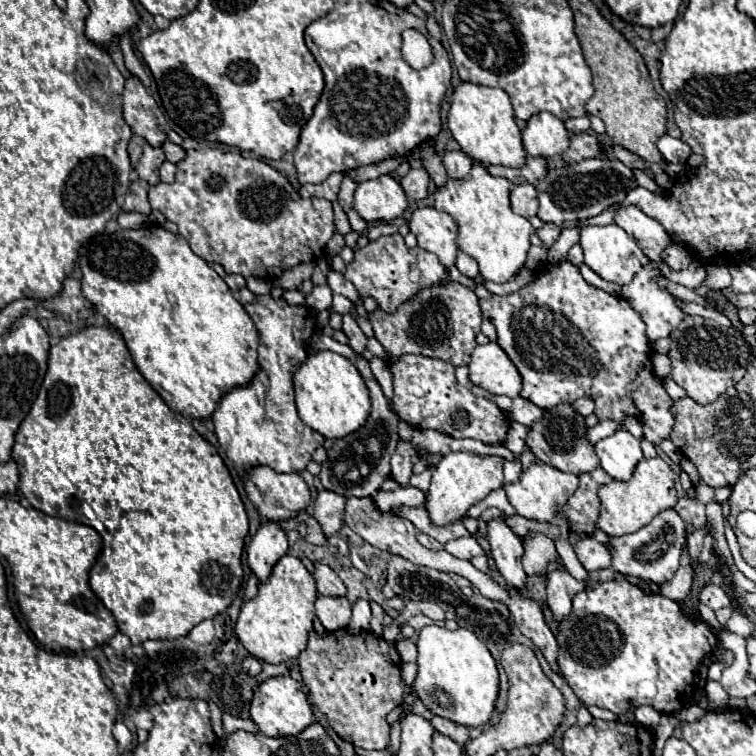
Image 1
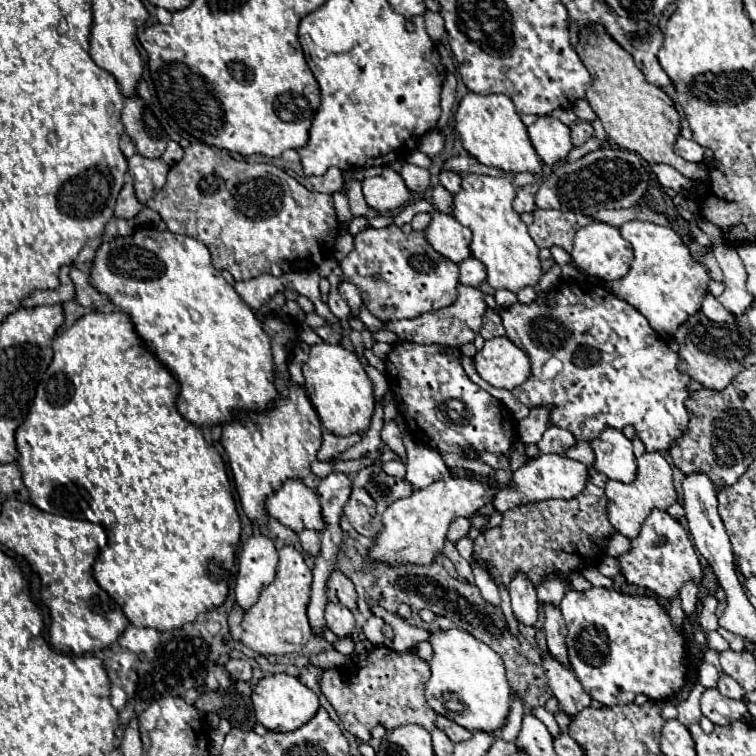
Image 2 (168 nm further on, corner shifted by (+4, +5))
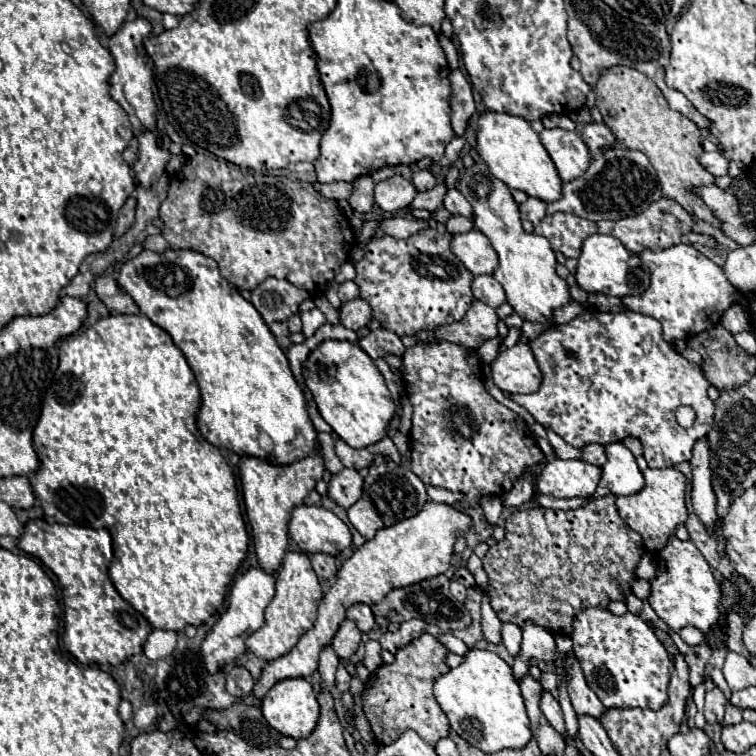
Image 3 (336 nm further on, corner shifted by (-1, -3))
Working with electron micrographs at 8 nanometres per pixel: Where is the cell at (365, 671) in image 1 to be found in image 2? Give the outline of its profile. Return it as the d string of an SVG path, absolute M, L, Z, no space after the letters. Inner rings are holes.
M374 646L364 666L354 672L350 668L328 668L318 686L338 712L344 728L358 740L368 742L376 724L384 724L386 730L394 730L402 724L418 724L429 732L436 727L437 713L424 698L426 678L430 678L430 668L414 652L398 654L386 646Z

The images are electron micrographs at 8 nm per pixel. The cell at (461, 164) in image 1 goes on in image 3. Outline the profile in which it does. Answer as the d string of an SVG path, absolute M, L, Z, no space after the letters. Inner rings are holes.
M453 188L445 194L445 200L443 200L443 206L451 212L451 214L461 214L465 218L473 218L473 210L471 210L471 204L463 198L463 194Z

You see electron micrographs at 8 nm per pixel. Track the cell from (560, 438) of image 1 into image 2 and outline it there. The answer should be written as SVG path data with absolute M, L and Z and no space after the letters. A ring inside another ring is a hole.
M578 442L570 450L566 450L564 456L570 458L570 460L576 460L576 462L582 462L588 468L594 464L594 452L592 452L592 448L590 448L588 442Z

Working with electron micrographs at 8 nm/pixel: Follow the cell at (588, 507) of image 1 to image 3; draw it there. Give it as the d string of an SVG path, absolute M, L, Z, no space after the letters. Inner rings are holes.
M615 496L593 498L575 510L529 508L515 510L505 520L505 540L489 548L483 558L483 570L489 576L489 602L501 622L523 626L527 620L553 634L571 634L575 616L585 608L607 608L611 600L625 602L631 584L637 580L635 568L645 554L643 538L631 530L615 508Z

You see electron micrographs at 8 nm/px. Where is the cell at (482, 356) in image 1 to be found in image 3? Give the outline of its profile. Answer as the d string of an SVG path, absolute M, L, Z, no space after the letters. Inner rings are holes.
M517 342L513 348L501 352L491 370L495 384L509 394L531 394L541 386L541 368L529 344Z

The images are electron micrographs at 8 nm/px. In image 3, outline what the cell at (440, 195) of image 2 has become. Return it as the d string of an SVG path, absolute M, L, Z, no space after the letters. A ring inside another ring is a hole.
M451 216L445 226L451 234L463 234L463 232L469 232L473 228L473 222L465 216Z

